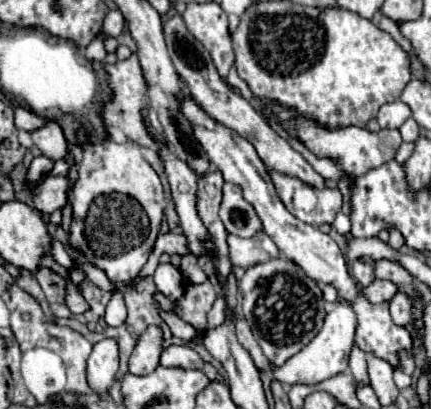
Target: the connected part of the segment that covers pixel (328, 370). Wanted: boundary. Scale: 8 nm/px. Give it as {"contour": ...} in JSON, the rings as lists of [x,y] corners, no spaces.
{"contour":[[[337,302],[333,306],[333,310],[325,316],[325,324],[323,324],[321,332],[297,356],[289,358],[281,368],[271,366],[273,380],[279,380],[281,384],[295,384],[295,382],[317,384],[339,372],[345,372],[351,348],[355,344],[355,330],[357,330],[357,314],[353,312],[353,308],[349,304]]]}

